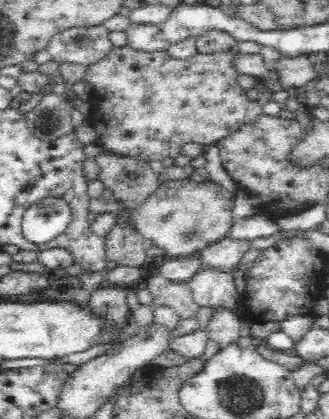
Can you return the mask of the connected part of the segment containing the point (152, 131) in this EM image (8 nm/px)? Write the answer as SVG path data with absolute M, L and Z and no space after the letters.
M237 45L224 52L202 54L197 52L187 60L174 59L166 51L137 51L132 47L114 47L101 60L83 69L83 76L93 85L92 94L97 99L97 111L91 117L95 127L96 143L117 155L134 157L143 161L165 157L176 158L180 147L186 143L209 146L252 122L262 114L262 106L252 101L239 86L235 62Z

